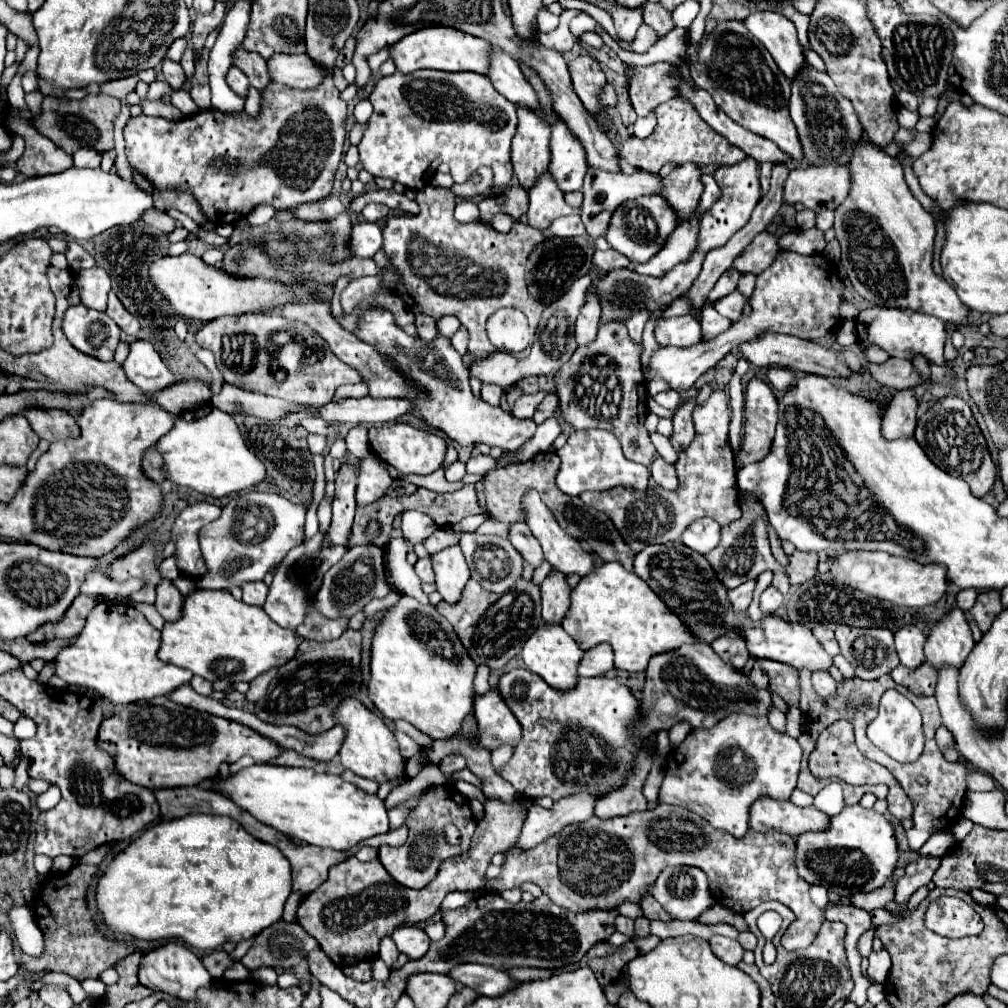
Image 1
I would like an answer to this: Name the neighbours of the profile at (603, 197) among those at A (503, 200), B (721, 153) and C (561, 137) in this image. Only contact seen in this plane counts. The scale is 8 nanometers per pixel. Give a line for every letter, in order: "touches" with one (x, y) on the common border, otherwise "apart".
A: apart
B: touches (648, 171)
C: touches (583, 178)

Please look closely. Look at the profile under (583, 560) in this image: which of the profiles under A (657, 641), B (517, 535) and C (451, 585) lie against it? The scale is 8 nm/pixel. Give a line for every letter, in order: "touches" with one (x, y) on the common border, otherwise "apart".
A: touches (590, 573)
B: touches (536, 539)
C: apart

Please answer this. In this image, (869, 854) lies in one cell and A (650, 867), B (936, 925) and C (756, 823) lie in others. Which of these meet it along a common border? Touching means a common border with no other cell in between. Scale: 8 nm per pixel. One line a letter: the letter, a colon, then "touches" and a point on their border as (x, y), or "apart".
A: touches (796, 864)
B: apart
C: touches (815, 831)

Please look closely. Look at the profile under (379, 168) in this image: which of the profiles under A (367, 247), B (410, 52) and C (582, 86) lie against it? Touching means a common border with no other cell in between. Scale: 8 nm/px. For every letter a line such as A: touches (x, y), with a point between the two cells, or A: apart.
A: apart
B: touches (442, 70)
C: apart

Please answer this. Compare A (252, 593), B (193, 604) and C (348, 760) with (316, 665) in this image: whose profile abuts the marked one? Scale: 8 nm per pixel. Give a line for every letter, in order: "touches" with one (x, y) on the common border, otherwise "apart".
A: apart
B: touches (293, 657)
C: touches (338, 706)

